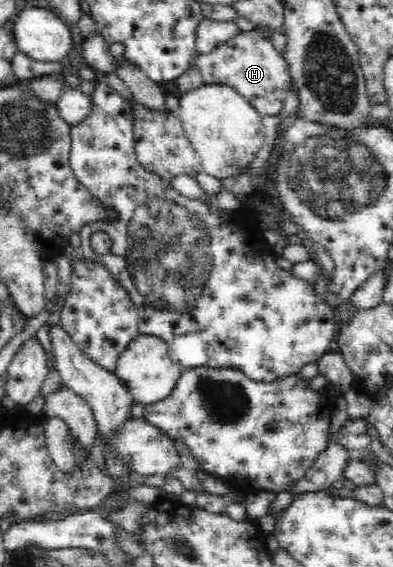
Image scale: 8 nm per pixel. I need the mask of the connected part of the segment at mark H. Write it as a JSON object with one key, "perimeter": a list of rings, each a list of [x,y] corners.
{"perimeter":[[[268,29],[241,31],[208,54],[200,54],[195,50],[188,68],[198,69],[204,86],[222,85],[234,88],[262,118],[276,116],[283,108],[291,84],[289,67],[282,54],[274,48],[270,36]]]}

